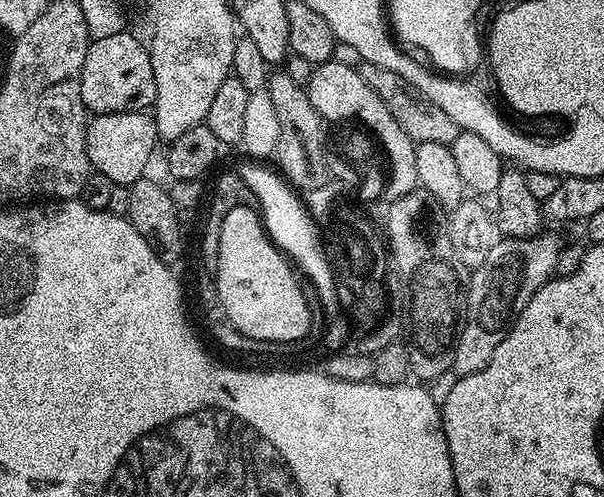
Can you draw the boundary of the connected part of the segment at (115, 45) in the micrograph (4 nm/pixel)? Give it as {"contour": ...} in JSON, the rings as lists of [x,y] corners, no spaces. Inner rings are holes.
{"contour":[[[122,29],[109,37],[99,37],[92,40],[81,70],[81,96],[83,97],[86,112],[93,115],[127,113],[128,111],[148,112],[155,101],[155,69],[151,69],[148,46],[142,40],[140,43],[129,32],[129,29]]]}

